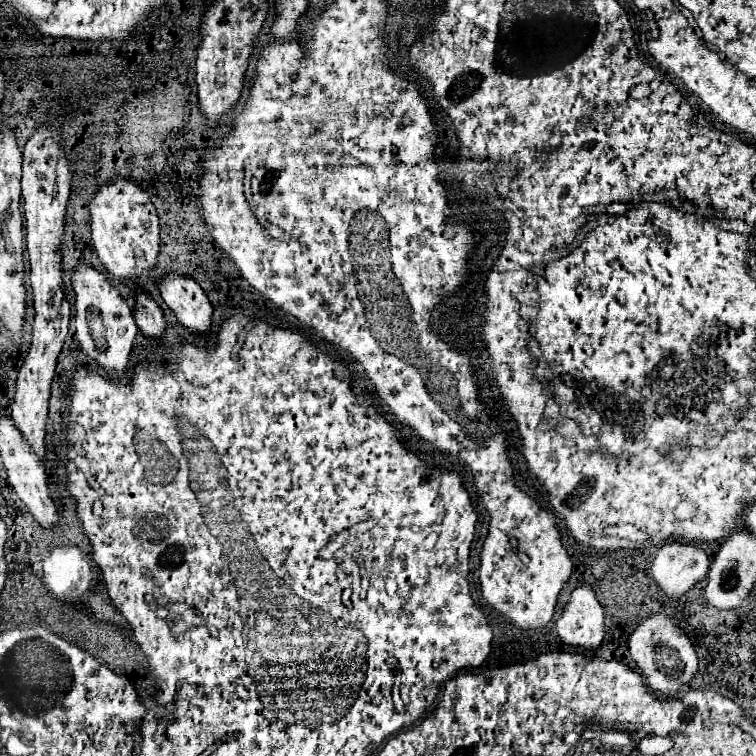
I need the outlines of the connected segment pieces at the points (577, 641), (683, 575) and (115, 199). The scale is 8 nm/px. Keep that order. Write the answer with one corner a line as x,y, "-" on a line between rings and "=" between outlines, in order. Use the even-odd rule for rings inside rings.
578,586
562,616
556,622
556,632
564,644
582,646
586,650
598,648
604,638
604,608
596,600
592,586
=
668,542
660,546
654,558
652,576
670,598
678,600
694,584
706,578
708,568
710,568
710,562
702,548
694,544
=
124,178
102,184
90,200
88,210
94,248
110,274
118,278
132,278
154,268
160,246
158,214
150,202
150,196
138,184

